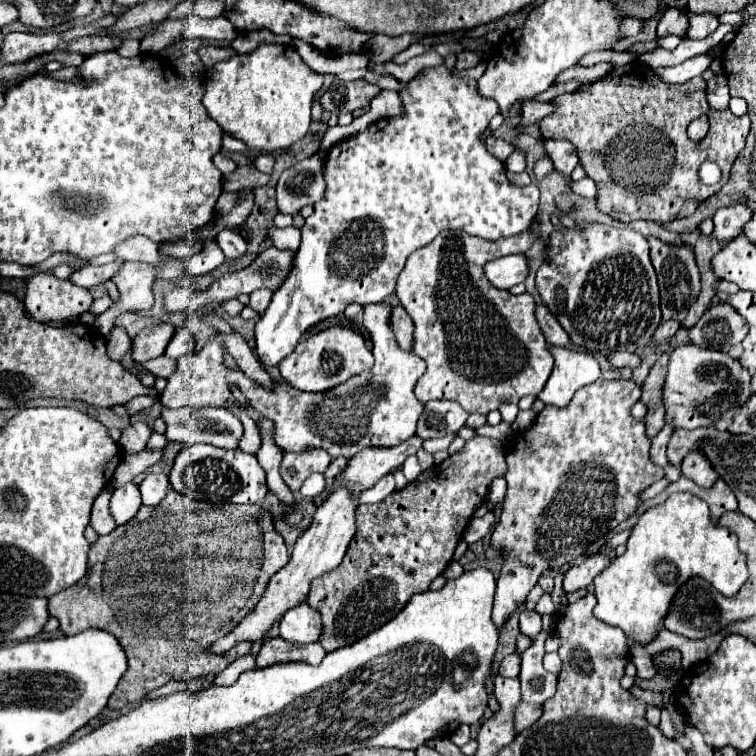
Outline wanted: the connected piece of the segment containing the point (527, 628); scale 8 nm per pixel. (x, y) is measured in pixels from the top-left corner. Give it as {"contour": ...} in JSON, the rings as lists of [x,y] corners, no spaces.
{"contour":[[[522,610],[520,612],[520,632],[528,638],[534,638],[542,630],[542,616],[536,610]]]}

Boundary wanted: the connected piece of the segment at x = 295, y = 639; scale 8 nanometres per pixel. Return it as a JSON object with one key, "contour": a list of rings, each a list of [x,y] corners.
{"contour":[[[308,604],[302,608],[292,608],[282,616],[280,624],[280,636],[290,644],[308,644],[316,642],[320,638],[320,616],[314,612]]]}

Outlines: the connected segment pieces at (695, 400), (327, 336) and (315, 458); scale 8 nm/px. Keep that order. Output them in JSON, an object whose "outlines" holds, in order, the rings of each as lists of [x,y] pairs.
{"outlines":[[[[684,344],[672,352],[664,386],[664,404],[666,420],[674,420],[678,428],[694,430],[700,426],[716,426],[720,420],[730,422],[750,394],[750,372],[730,354],[698,348],[694,344]]],[[[334,326],[318,334],[312,334],[310,338],[304,338],[298,344],[298,348],[294,348],[294,352],[286,356],[286,360],[282,360],[280,376],[298,390],[322,392],[326,388],[338,386],[354,374],[360,374],[362,370],[368,370],[372,364],[372,352],[366,348],[364,338],[358,332]]],[[[306,448],[304,452],[284,452],[280,474],[292,492],[298,492],[304,480],[314,472],[324,472],[332,456],[322,448]]]]}

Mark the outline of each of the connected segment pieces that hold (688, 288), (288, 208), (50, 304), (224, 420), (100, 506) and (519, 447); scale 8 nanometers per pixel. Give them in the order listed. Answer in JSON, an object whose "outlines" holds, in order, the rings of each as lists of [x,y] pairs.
{"outlines":[[[[650,238],[650,258],[654,264],[654,270],[658,274],[660,284],[660,306],[662,306],[662,322],[666,320],[678,320],[682,322],[688,314],[688,308],[694,304],[698,292],[700,292],[700,272],[694,260],[694,250],[690,246],[668,246],[658,238]]],[[[316,152],[280,174],[276,186],[278,212],[298,214],[300,208],[304,208],[306,204],[316,204],[324,198],[324,162],[326,154]]],[[[42,272],[28,280],[24,306],[36,322],[64,322],[84,314],[92,306],[92,296],[86,288],[74,288],[70,280],[58,280]]],[[[178,408],[178,410],[162,410],[162,418],[166,422],[166,438],[180,442],[184,446],[194,446],[198,442],[206,442],[206,444],[214,444],[214,446],[222,446],[222,448],[238,448],[238,440],[244,434],[242,422],[234,416],[230,416],[230,412],[222,410],[222,408],[200,408],[200,410],[192,410],[192,408]]],[[[108,486],[108,488],[104,488],[100,494],[98,494],[98,498],[94,500],[94,506],[92,506],[92,518],[90,518],[90,526],[94,528],[94,532],[96,534],[110,534],[114,528],[116,528],[116,522],[114,522],[114,518],[112,518],[112,514],[110,514],[110,496],[112,496],[112,492],[110,492],[112,488]]],[[[604,378],[578,390],[566,408],[546,406],[528,430],[514,432],[514,444],[506,450],[508,492],[502,514],[494,524],[490,544],[502,554],[504,566],[498,578],[494,596],[494,622],[500,628],[506,618],[518,610],[538,578],[550,570],[550,564],[564,566],[586,552],[590,542],[596,542],[606,532],[628,520],[638,504],[640,494],[664,478],[664,468],[650,460],[652,440],[646,434],[644,420],[632,418],[630,410],[640,400],[640,386],[634,380],[608,382]]]]}

